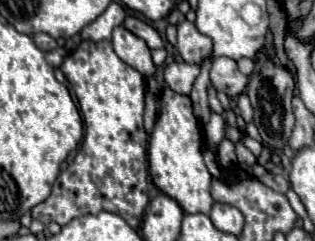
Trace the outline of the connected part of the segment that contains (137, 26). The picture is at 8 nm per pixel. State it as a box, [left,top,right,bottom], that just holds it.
[124,16,164,50]

